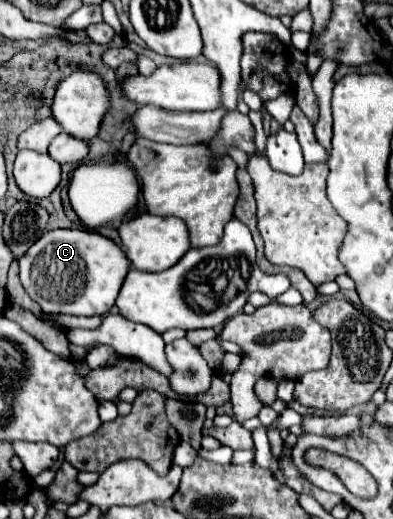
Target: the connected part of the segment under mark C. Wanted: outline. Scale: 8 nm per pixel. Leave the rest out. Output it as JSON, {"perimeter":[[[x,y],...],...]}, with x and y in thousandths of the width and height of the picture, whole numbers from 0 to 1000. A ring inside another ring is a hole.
{"perimeter":[[[137,441],[117,445],[46,499],[51,541],[71,568],[107,592],[112,603],[163,607],[270,607],[331,522],[331,499],[275,457],[219,441]]]}

